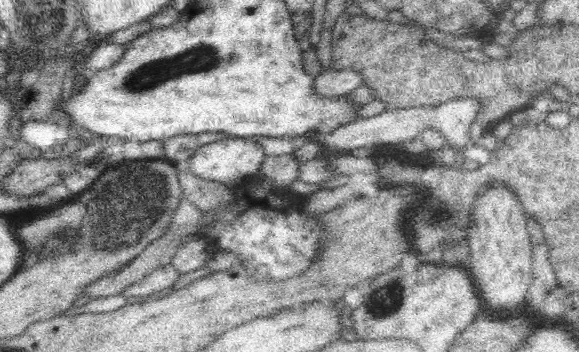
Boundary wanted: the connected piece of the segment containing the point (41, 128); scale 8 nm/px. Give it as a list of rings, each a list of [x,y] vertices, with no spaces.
[[[52,119],[47,121],[27,121],[20,128],[20,138],[25,144],[42,151],[58,150],[64,145],[68,135],[66,124],[58,125]]]

